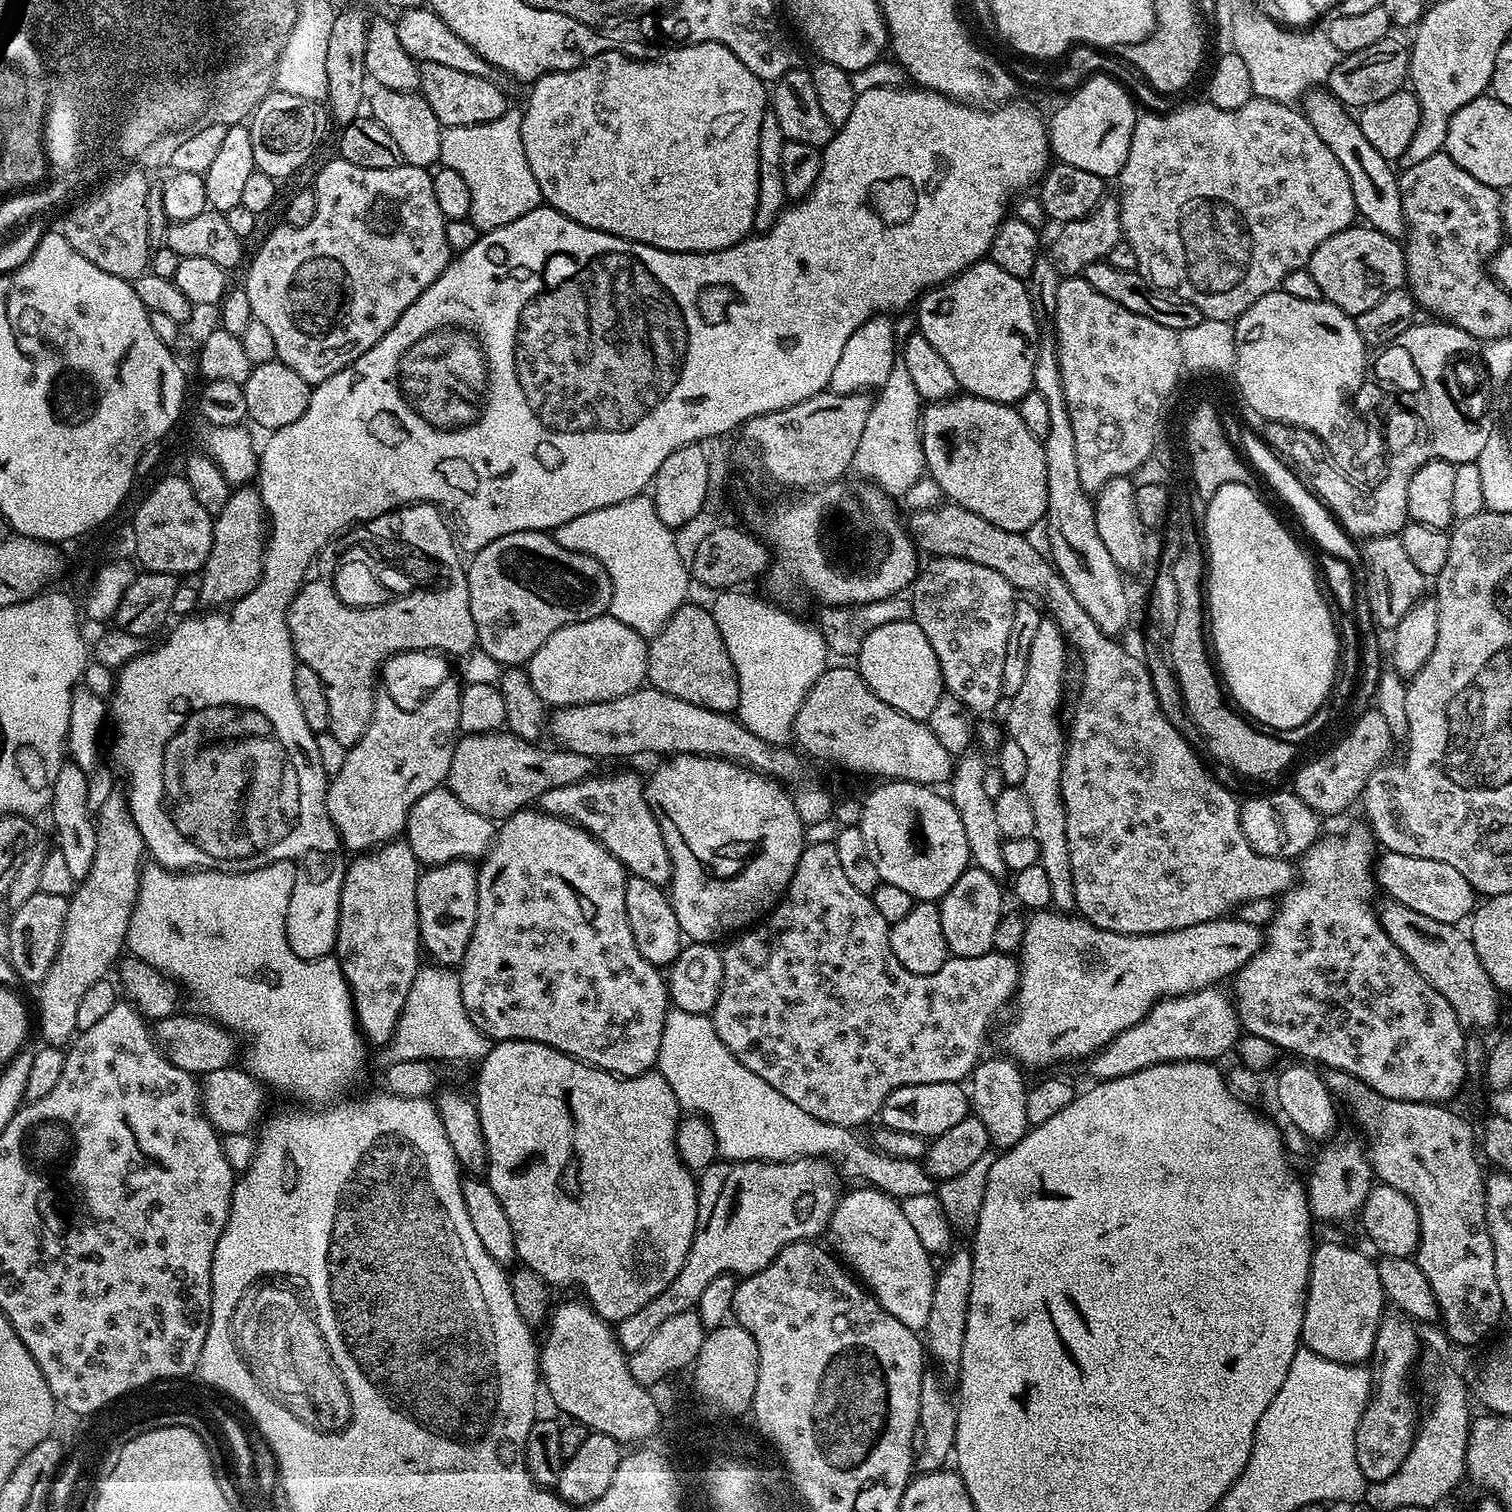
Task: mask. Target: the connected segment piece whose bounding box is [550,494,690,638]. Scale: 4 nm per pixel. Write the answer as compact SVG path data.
M641 494L626 502L614 502L614 506L602 506L602 510L590 510L590 514L578 514L578 518L570 518L570 522L562 522L562 526L551 529L550 535L558 546L566 546L566 550L581 552L600 563L602 570L610 574L612 597L607 615L618 618L630 630L645 638L657 636L670 622L670 618L689 599L690 568L680 557L680 548L676 545L677 533L658 518L658 510L654 510L651 495Z

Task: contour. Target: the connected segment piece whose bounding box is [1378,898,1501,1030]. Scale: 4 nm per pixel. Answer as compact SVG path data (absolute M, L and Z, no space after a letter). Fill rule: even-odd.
M1385 899L1385 904L1378 908L1380 924L1398 950L1413 966L1450 1002L1460 1027L1465 1030L1485 1030L1492 1028L1500 1020L1500 1000L1494 982L1490 982L1490 974L1486 974L1486 966L1478 958L1478 950L1474 950L1471 935L1455 924L1435 921L1425 914L1418 913L1393 899Z

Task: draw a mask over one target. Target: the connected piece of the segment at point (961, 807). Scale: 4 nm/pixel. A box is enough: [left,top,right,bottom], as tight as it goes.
[950,751,1009,878]

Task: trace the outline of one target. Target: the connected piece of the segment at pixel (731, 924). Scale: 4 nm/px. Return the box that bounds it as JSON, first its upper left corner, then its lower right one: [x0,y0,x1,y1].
[644,756,806,945]

